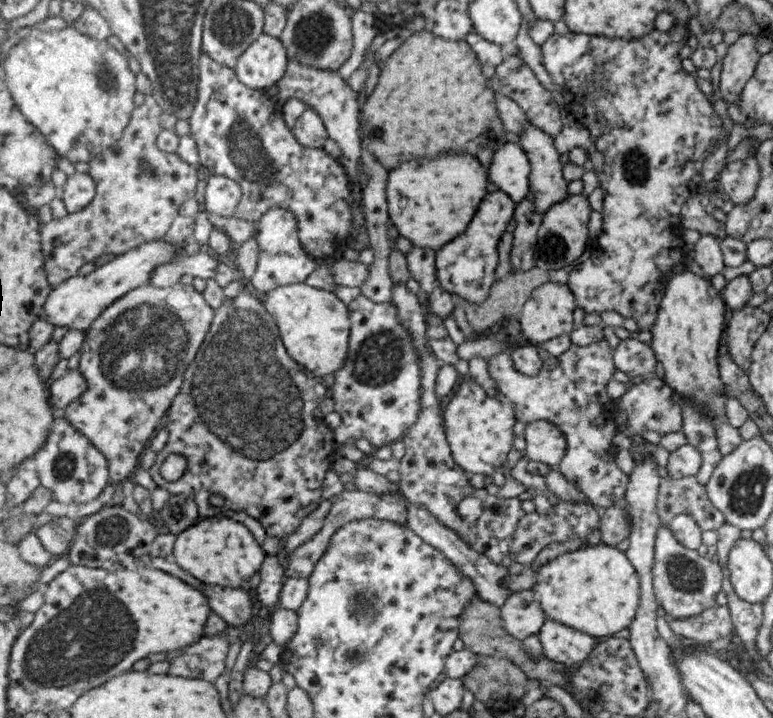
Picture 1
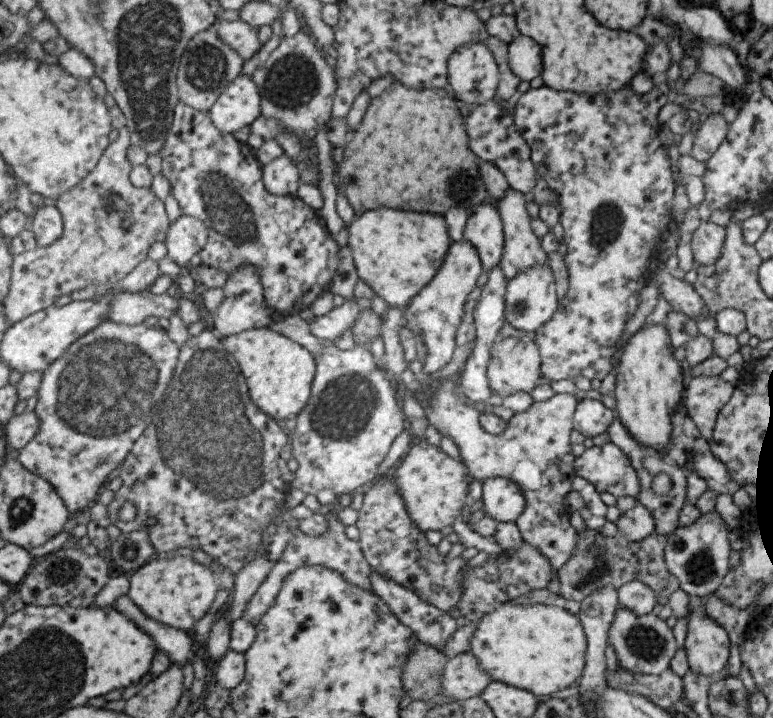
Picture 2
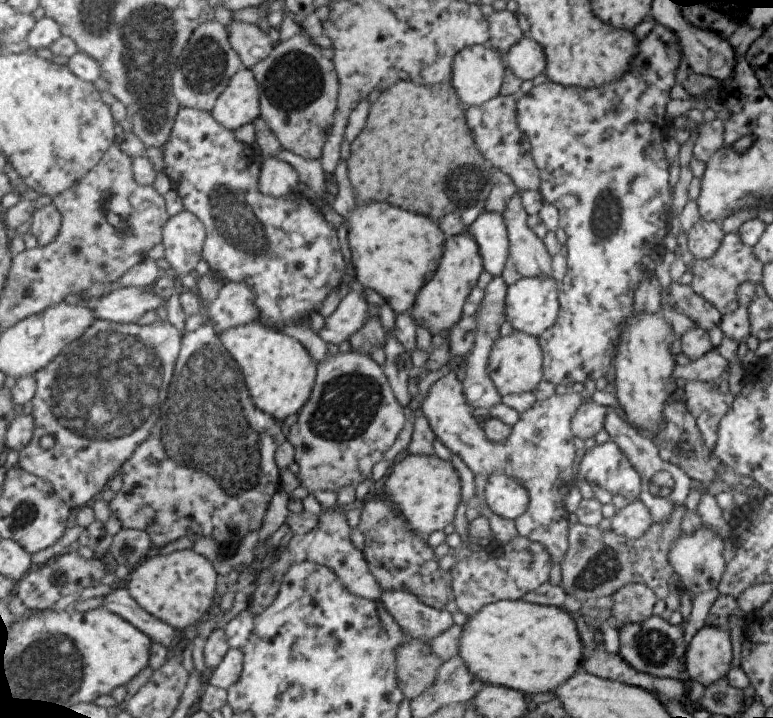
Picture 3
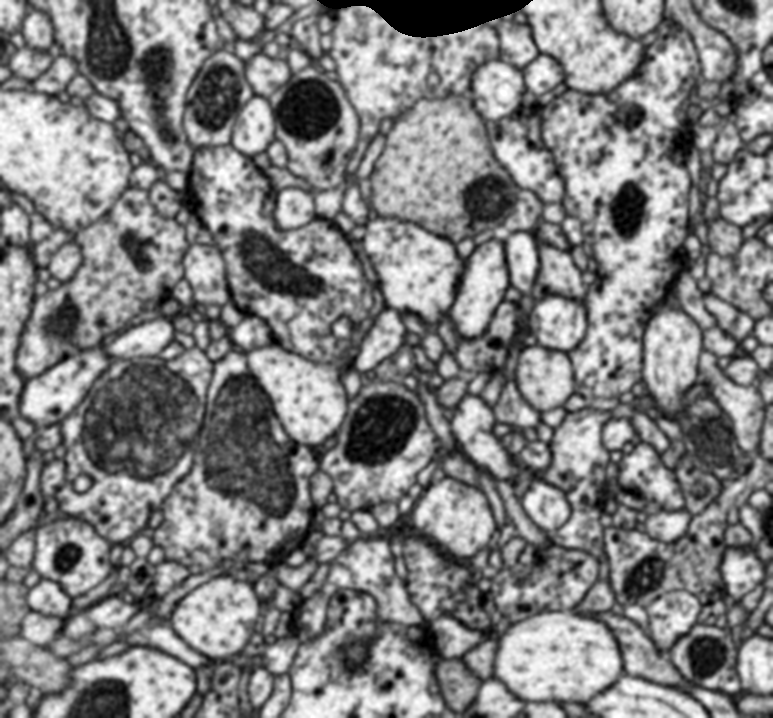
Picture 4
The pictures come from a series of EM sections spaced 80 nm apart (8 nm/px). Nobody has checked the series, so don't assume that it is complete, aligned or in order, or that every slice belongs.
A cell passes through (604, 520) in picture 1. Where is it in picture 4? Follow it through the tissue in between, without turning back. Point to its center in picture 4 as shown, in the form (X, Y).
(640, 569)

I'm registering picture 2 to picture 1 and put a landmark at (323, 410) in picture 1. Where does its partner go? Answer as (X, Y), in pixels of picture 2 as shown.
(282, 458)

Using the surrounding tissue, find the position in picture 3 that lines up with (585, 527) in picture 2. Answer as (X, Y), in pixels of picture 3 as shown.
(585, 527)

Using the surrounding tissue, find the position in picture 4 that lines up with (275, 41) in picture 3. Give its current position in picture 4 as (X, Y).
(287, 69)

